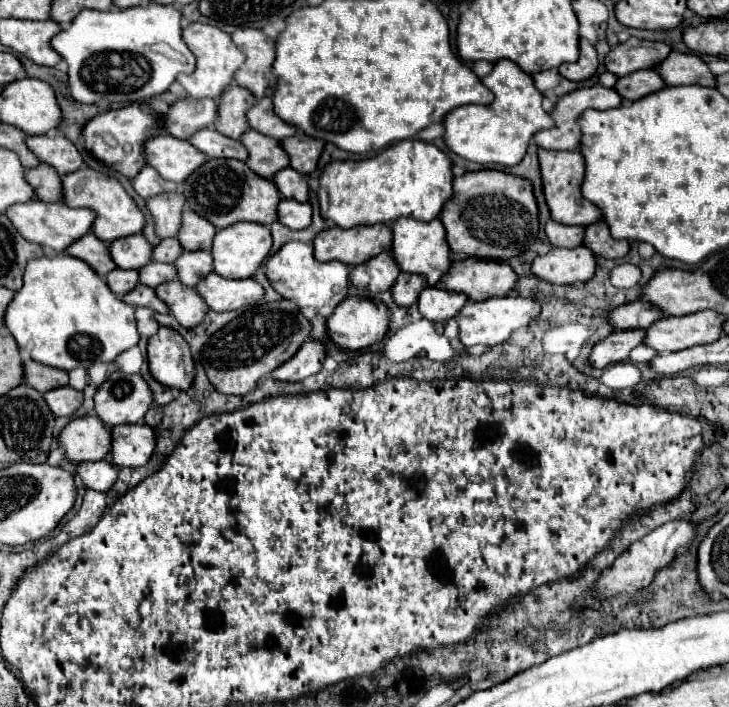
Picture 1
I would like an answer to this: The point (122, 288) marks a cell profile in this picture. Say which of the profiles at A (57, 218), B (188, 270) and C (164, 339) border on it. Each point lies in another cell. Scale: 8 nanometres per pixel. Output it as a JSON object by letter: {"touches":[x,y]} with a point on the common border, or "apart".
{"A":"apart","B":"apart","C":"apart"}

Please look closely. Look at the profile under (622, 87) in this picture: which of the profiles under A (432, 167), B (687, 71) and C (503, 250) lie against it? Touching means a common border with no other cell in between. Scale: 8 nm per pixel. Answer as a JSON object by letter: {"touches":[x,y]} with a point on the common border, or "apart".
{"A":"apart","B":{"touches":[660,76]},"C":"apart"}

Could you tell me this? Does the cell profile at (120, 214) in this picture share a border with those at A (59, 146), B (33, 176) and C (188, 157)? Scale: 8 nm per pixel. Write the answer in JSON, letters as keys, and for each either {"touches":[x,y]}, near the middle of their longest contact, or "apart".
{"A":{"touches":[73,171]},"B":{"touches":[61,189]},"C":"apart"}

